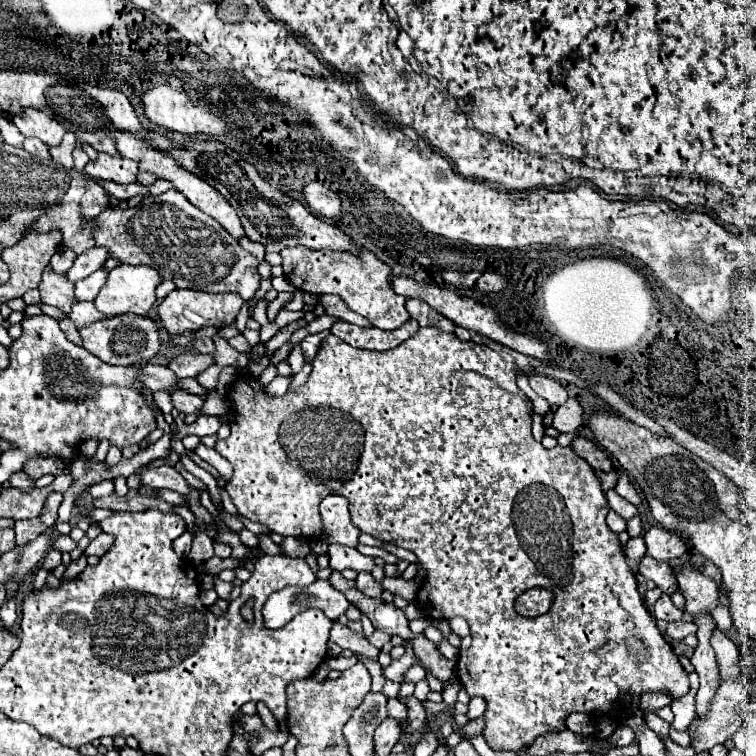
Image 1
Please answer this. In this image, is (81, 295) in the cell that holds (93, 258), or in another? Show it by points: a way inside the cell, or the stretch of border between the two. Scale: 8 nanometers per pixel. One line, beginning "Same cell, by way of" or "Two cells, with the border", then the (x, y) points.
Two cells, with the border (75, 284), (79, 280), (85, 279), (86, 277), (92, 275), (92, 273), (95, 273), (96, 271), (99, 271), (101, 268), (103, 268)

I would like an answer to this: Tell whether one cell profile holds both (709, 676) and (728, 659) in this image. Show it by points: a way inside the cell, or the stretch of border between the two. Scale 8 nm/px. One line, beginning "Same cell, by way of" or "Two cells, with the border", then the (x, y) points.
Two cells, with the border (716, 627), (711, 634), (711, 644), (717, 657), (718, 665), (720, 666), (721, 682)

